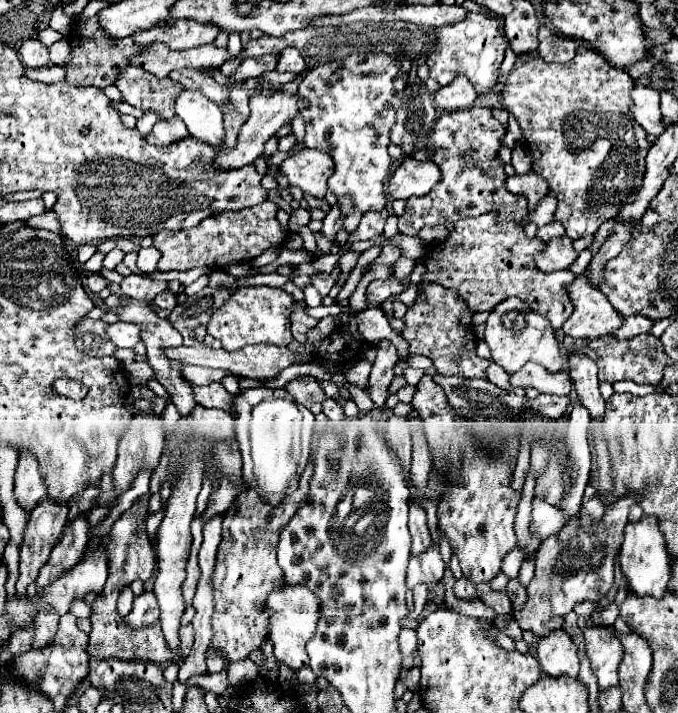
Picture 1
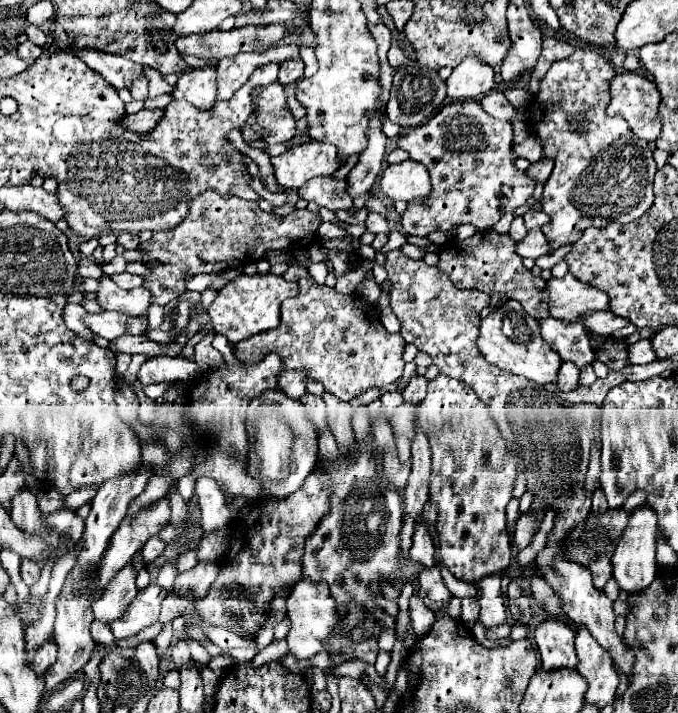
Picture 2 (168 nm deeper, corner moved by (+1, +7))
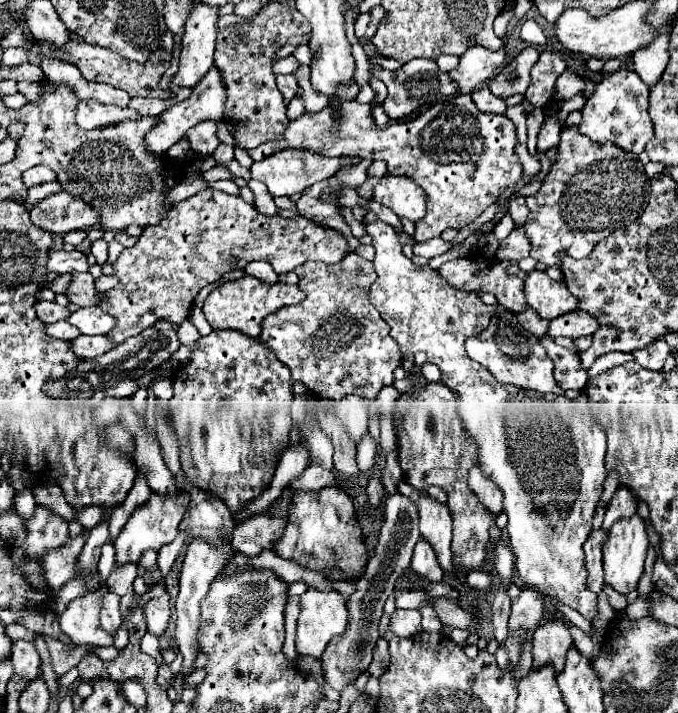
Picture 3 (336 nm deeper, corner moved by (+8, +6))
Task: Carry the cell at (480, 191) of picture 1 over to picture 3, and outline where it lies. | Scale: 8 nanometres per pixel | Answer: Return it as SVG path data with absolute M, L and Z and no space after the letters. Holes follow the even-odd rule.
M456 95L432 105L412 121L390 123L384 129L378 129L374 121L368 119L368 105L344 101L340 109L342 123L338 133L330 133L332 109L324 107L320 113L304 113L288 125L282 139L252 149L252 159L262 161L272 153L290 147L308 149L324 157L348 155L368 161L384 159L388 165L396 165L398 175L412 177L428 195L426 217L414 225L416 241L440 237L446 227L462 229L470 225L500 197L500 193L524 179L522 163L514 153L518 143L514 123L504 115L482 113L476 109L470 95ZM442 153L446 153L446 157L442 157Z

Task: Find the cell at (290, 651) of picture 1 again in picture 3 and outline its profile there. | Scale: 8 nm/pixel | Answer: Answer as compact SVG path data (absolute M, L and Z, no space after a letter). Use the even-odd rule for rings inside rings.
M308 587L308 591L300 597L300 617L298 617L298 627L296 627L298 655L310 655L310 657L320 659L328 641L344 633L346 619L348 619L346 599L340 593L324 593L314 587Z

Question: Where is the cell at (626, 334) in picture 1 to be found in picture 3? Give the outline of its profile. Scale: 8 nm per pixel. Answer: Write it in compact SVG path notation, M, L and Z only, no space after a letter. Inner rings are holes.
M572 311L572 313L566 313L566 315L560 315L556 319L550 321L550 329L548 333L552 337L570 337L570 339L578 339L582 335L594 335L596 329L598 329L598 321L584 313L584 311Z

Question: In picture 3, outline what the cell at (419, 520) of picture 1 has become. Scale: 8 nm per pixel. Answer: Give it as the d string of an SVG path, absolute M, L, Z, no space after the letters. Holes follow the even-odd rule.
M420 537L420 541L416 543L414 555L412 555L412 563L410 569L414 573L418 573L420 577L424 577L426 581L442 581L442 569L436 561L434 549L430 547L430 543L426 539Z

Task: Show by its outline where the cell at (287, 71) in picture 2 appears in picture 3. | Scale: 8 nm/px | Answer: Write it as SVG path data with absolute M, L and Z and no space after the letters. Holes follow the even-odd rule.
M280 75L280 77L276 77L276 83L278 83L278 89L284 95L286 103L298 93L298 83L296 83L296 77L292 77L292 75Z

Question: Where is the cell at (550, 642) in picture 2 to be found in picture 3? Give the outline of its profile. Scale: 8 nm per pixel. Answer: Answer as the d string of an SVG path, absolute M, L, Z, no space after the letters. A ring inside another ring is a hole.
M552 619L552 621L538 625L532 635L534 669L552 665L556 673L560 673L564 669L566 651L570 647L572 647L572 635L562 621Z

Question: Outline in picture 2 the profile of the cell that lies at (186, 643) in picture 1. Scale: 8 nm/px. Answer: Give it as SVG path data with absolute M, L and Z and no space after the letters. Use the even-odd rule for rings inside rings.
M179 640L171 652L173 652L171 658L175 662L175 668L181 668L183 664L187 664L187 660L191 660L191 652L189 652L189 646L185 640Z

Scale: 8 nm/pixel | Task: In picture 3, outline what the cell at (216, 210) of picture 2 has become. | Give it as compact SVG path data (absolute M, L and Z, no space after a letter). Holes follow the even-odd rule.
M204 189L172 207L160 225L146 227L138 243L120 253L114 263L114 275L120 283L106 293L108 299L100 305L118 319L108 339L122 343L152 327L158 319L180 325L204 285L218 281L228 271L244 269L252 261L268 261L276 273L288 273L306 261L338 263L346 251L348 241L336 229L322 227L306 217L268 217L238 195Z

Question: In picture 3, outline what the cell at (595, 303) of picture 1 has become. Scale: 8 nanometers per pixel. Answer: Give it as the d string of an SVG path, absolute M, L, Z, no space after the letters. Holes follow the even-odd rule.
M530 271L524 281L528 305L544 319L554 319L564 313L576 311L578 301L568 293L564 281L552 281L544 271Z

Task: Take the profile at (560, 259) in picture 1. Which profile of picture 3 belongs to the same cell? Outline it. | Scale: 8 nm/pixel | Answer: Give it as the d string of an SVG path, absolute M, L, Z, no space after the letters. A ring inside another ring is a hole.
M518 227L500 243L500 247L496 251L496 257L504 259L504 261L508 261L508 259L510 261L520 261L520 259L530 255L530 249L532 249L532 245L530 245L524 229Z

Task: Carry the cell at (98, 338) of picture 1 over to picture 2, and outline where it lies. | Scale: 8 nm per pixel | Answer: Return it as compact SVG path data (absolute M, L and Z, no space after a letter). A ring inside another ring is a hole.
M65 304L63 306L63 320L67 324L69 330L73 330L75 334L79 334L81 338L91 340L91 336L95 336L85 324L83 324L83 316L85 316L85 308L81 304Z

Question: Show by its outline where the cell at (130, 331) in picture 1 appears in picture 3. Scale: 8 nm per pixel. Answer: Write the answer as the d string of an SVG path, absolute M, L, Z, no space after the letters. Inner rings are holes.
M100 307L78 309L68 317L68 323L78 327L84 335L106 335L116 327L116 319L104 313Z

